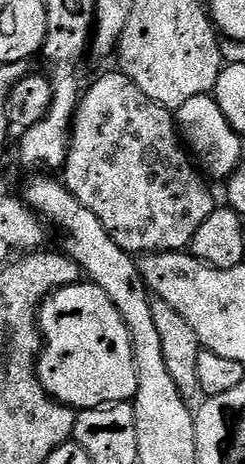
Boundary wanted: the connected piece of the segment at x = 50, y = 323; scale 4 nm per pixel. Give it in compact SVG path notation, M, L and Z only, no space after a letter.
M89 280L55 290L38 311L43 344L38 356L38 383L45 394L75 411L133 399L136 364L128 328L101 288Z

